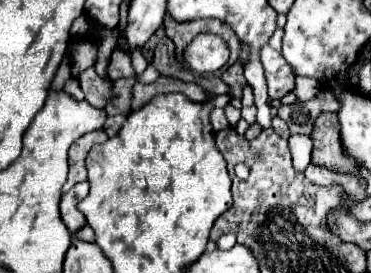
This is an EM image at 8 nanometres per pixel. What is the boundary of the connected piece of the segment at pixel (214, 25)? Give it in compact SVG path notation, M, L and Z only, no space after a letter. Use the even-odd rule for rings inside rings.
M164 16L164 28L166 28L166 36L172 38L175 44L176 59L184 63L182 60L182 50L186 48L186 44L200 32L214 32L218 36L222 36L228 42L230 48L230 60L228 66L238 62L240 52L242 52L242 42L236 38L236 34L222 24L220 20L192 20L192 22L174 22L170 16Z

